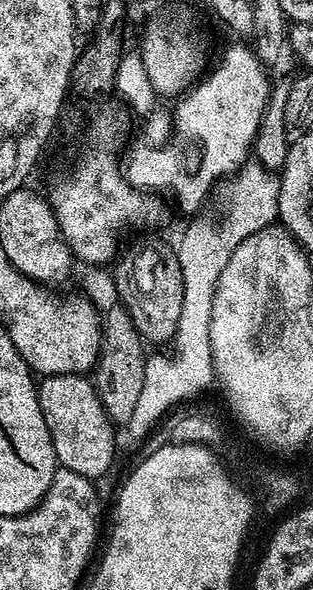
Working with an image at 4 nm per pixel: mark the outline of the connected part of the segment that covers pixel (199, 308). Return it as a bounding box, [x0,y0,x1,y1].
[126,162,280,438]

